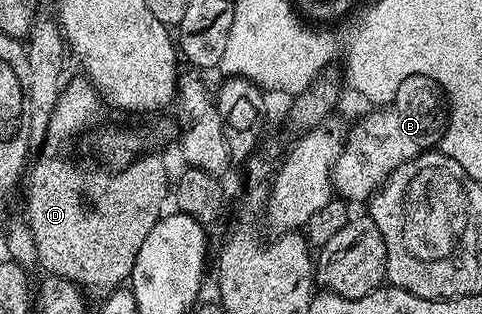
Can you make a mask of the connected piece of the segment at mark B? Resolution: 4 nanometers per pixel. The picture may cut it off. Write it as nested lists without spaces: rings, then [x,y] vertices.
[[[423,78],[403,79],[396,84],[393,92],[393,102],[373,109],[370,115],[365,115],[343,139],[343,150],[340,159],[336,160],[335,170],[331,179],[334,184],[345,187],[348,183],[361,183],[370,179],[373,185],[380,185],[389,178],[389,174],[399,165],[411,161],[417,155],[424,155],[426,151],[436,148],[440,144],[443,134],[443,95],[430,80]]]

